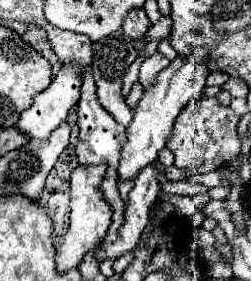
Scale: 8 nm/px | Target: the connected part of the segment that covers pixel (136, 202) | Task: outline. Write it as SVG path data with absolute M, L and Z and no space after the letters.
M148 165L134 179L134 187L128 193L128 203L124 205L124 221L118 229L118 237L112 243L100 245L100 249L94 253L96 261L102 263L104 259L118 259L120 255L130 253L138 245L150 215L150 207L156 201L156 195L160 193L156 175L158 171Z

